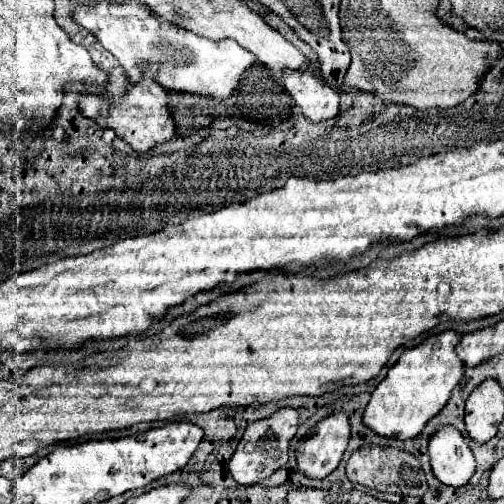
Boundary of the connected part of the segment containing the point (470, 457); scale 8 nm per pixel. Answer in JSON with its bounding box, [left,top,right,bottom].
[428,426,476,486]

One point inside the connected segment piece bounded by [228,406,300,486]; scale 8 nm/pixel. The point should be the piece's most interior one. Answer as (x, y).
(264, 447)

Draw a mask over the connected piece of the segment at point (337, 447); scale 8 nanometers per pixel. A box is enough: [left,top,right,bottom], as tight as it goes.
[296,410,350,478]

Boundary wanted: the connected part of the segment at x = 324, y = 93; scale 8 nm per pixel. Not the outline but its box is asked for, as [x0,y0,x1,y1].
[282,68,340,122]

